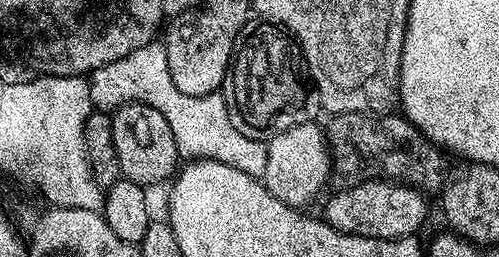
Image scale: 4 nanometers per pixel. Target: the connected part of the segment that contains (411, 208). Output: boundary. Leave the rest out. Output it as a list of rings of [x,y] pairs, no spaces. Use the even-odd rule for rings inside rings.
[[[362,182],[360,186],[345,186],[334,191],[336,194],[323,206],[321,217],[333,228],[346,234],[359,234],[363,238],[410,238],[418,235],[427,218],[427,202],[424,191],[401,182]]]

